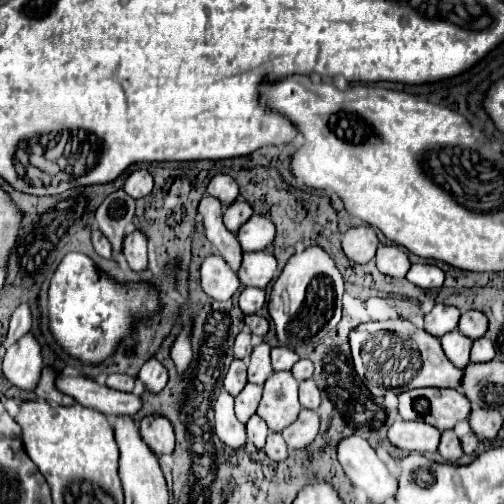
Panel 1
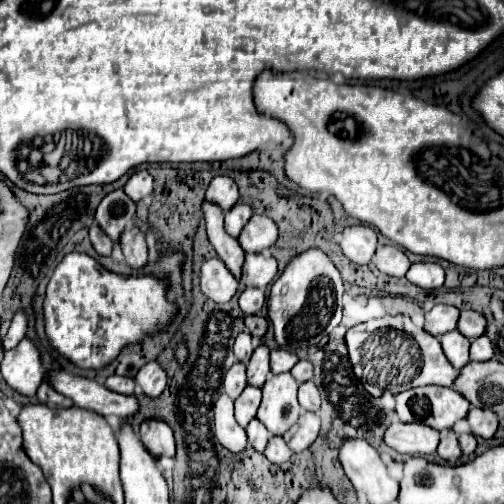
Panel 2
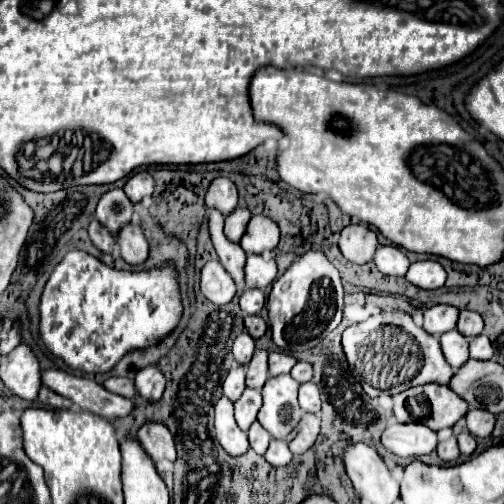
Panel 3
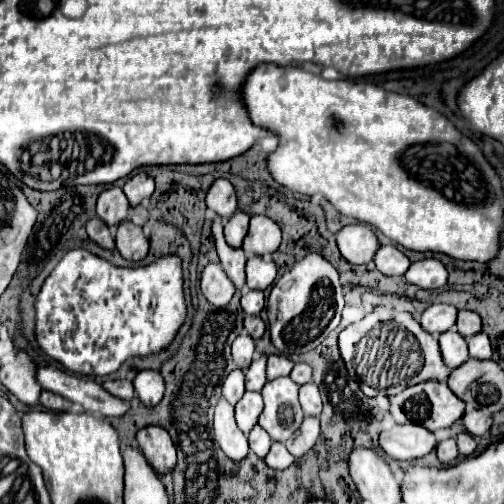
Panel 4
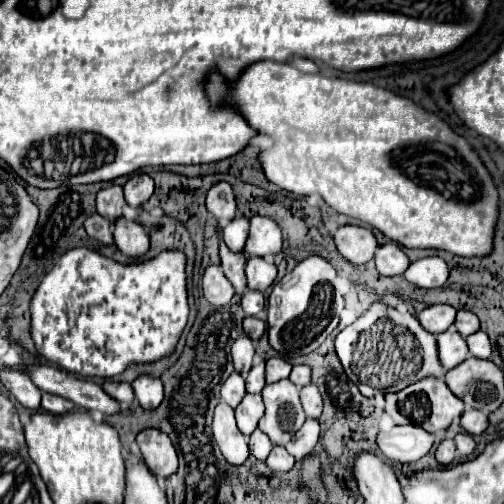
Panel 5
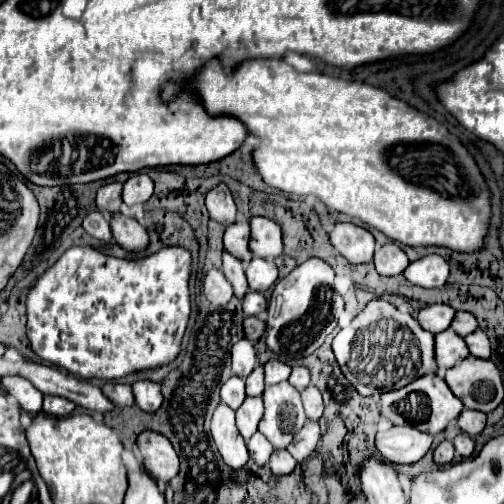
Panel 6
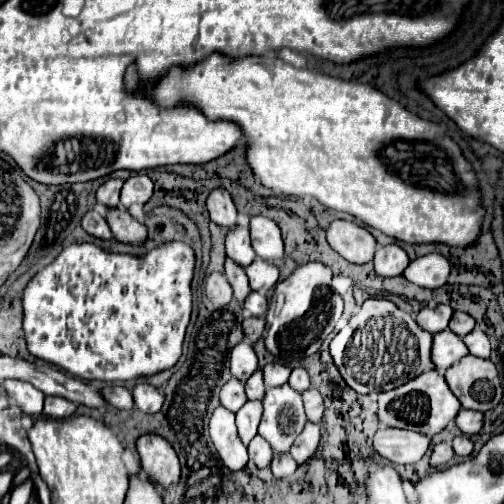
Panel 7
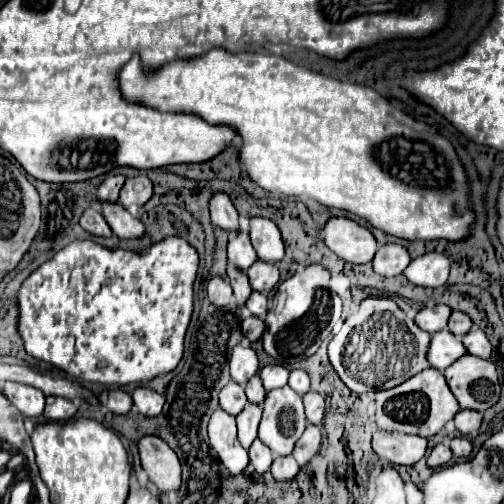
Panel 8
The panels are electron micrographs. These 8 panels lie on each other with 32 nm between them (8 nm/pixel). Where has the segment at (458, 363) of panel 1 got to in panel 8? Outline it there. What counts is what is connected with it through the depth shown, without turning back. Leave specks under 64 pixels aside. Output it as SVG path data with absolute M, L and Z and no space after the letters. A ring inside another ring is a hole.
M444 328L436 334L432 334L432 340L430 340L430 346L428 346L428 352L426 352L426 360L432 368L442 372L454 360L458 360L460 354L466 354L464 344Z

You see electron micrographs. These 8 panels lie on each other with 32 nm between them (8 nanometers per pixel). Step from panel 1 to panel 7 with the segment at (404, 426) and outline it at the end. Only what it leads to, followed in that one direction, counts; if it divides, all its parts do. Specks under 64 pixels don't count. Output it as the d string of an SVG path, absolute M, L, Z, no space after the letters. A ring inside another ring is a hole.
M378 430L374 436L374 450L394 462L394 464L414 464L418 462L430 446L428 436L420 436L418 432L404 430Z

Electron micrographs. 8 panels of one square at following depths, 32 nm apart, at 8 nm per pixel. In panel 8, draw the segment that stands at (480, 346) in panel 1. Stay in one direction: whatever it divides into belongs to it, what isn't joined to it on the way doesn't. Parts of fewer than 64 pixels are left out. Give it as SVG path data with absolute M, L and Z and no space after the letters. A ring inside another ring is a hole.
M470 330L462 336L462 344L466 350L478 358L490 358L490 342L482 330Z

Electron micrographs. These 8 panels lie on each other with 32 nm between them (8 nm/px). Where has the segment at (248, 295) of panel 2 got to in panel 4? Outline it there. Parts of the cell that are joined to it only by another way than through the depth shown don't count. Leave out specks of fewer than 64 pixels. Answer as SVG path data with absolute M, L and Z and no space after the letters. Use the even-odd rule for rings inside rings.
M246 290L246 292L242 294L240 304L242 304L242 310L244 310L246 314L258 316L258 314L264 310L264 306L266 306L266 298L264 298L264 294L262 294L260 290Z

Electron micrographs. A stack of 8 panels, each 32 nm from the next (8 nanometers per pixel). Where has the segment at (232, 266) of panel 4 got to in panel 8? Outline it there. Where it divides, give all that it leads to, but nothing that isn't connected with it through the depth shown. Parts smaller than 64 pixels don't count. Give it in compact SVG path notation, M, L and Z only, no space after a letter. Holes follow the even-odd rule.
M228 266L228 280L230 280L232 288L234 288L234 298L236 298L238 308L244 308L244 306L246 306L248 296L252 294L252 288L250 288L248 276L246 276L244 272L240 272L238 268Z

